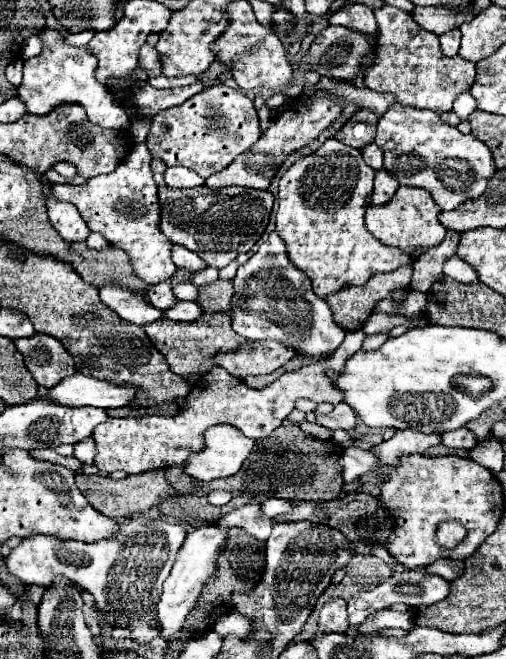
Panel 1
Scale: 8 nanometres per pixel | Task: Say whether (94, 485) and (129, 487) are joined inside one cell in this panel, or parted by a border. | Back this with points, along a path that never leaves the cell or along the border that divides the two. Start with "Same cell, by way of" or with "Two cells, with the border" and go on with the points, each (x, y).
Same cell, by way of (112, 488)

